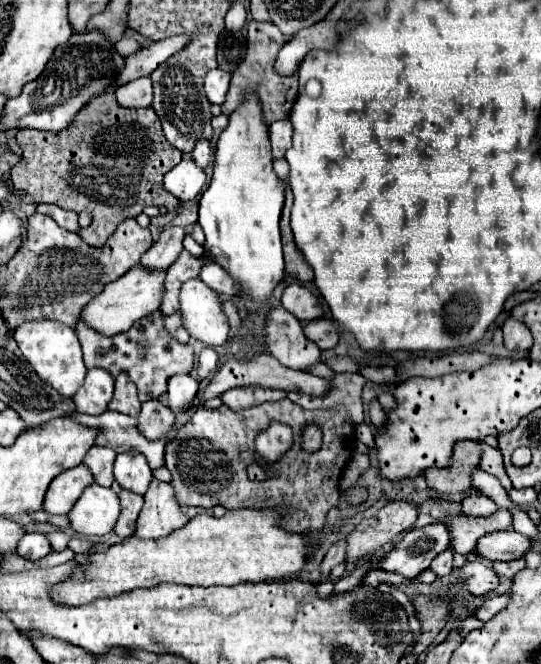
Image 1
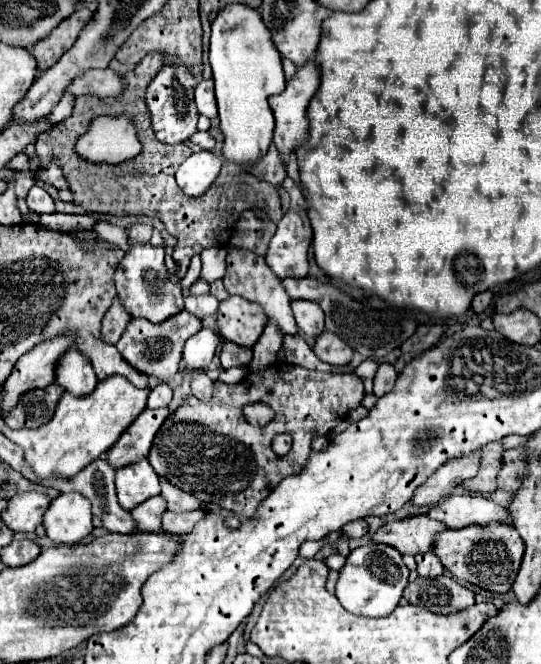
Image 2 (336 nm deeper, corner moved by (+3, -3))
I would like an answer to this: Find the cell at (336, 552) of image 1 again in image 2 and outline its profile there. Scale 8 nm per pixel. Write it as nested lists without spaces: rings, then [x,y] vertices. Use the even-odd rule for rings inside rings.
[[[354,520],[354,522],[350,522],[348,526],[344,526],[344,534],[348,536],[348,538],[362,538],[362,536],[366,536],[368,534],[368,522],[366,520]]]

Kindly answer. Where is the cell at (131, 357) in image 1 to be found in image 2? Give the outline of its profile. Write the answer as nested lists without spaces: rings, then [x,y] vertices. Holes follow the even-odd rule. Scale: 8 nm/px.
[[[180,312],[174,318],[168,318],[160,326],[154,326],[152,322],[146,322],[142,318],[132,318],[116,348],[138,372],[146,376],[154,376],[160,382],[168,382],[178,372],[178,364],[182,360],[182,348],[186,340],[194,336],[200,328],[202,328],[202,320],[198,320],[194,314],[188,312]]]

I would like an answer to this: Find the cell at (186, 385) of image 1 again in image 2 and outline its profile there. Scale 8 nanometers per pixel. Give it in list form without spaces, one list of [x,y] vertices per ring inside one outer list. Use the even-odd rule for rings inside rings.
[[[214,328],[198,330],[184,346],[184,356],[182,356],[184,366],[188,366],[194,372],[206,370],[214,358],[218,344],[220,344],[220,334]]]

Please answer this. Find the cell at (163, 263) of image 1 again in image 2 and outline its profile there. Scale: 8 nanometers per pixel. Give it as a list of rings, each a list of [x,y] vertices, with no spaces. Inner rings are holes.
[[[118,298],[114,300],[114,304],[110,306],[110,310],[106,312],[104,320],[102,320],[102,338],[108,344],[116,344],[126,328],[126,324],[130,322],[130,314],[126,314],[126,310],[122,310]]]

